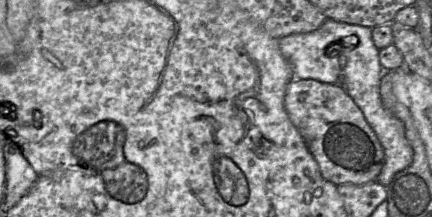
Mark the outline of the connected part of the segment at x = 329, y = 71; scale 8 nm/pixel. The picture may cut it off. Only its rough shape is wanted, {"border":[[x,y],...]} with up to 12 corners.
{"border":[[326,18],[278,39],[294,79],[339,84],[385,154],[376,182],[412,164],[384,107],[372,28]]}

